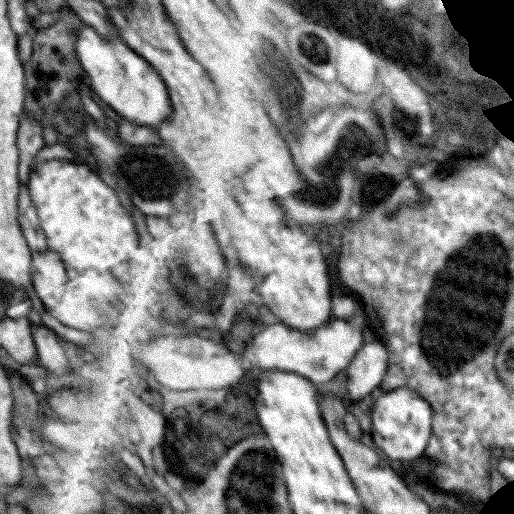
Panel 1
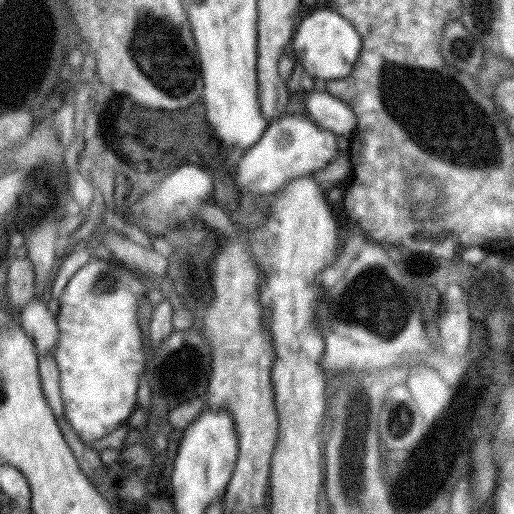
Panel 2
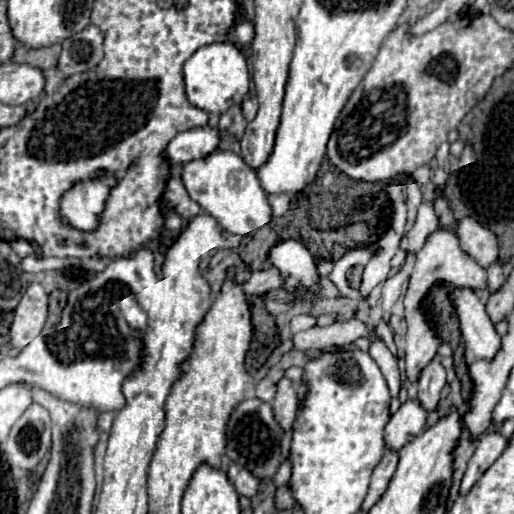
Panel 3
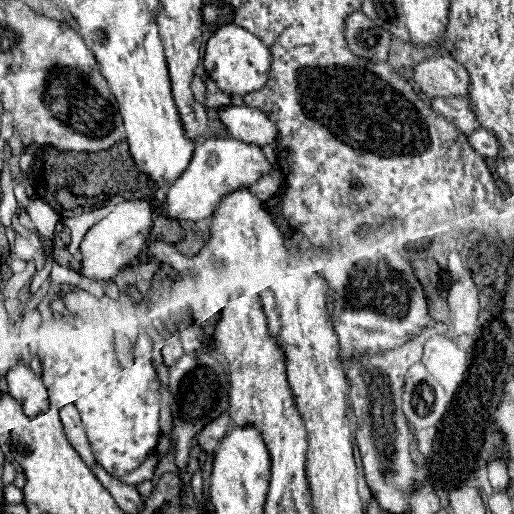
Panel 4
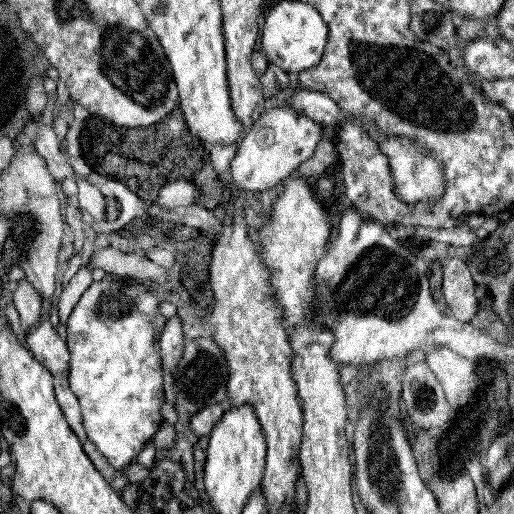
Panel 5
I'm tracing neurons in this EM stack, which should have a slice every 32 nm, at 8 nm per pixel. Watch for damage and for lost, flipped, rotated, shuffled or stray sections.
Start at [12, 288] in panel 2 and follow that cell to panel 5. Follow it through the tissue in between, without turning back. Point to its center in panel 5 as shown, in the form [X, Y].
[28, 302]

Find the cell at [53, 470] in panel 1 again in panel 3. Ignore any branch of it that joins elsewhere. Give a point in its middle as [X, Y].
[494, 280]

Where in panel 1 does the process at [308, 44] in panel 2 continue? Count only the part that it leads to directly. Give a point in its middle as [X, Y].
[401, 418]

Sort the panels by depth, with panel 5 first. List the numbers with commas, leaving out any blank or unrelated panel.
5, 3, 2, 4, 1

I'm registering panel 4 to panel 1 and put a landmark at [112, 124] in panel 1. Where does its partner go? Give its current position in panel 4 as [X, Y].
[202, 458]

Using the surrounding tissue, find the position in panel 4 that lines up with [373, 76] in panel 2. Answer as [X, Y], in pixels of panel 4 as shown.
[288, 81]

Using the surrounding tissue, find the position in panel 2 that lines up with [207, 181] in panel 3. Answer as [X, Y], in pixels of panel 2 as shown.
[311, 147]

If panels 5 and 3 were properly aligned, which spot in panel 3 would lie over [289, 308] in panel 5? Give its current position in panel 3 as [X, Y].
[170, 361]

